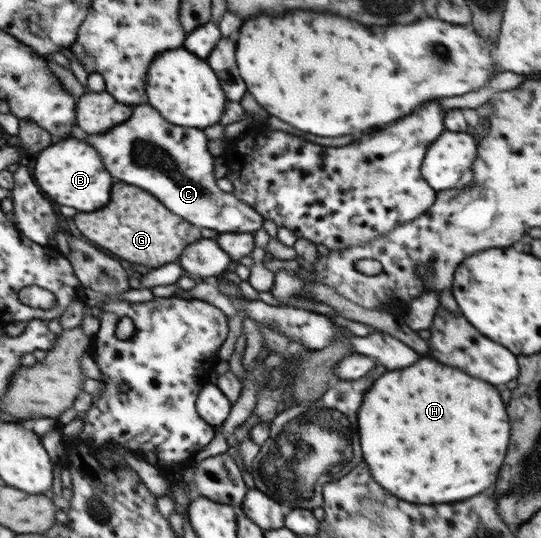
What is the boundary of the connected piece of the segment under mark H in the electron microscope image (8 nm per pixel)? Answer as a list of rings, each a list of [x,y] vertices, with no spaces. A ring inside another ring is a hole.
[[[425,357],[407,369],[387,371],[379,377],[363,395],[357,425],[363,457],[373,479],[399,499],[423,505],[461,501],[491,487],[497,481],[511,439],[505,403],[491,383]]]

